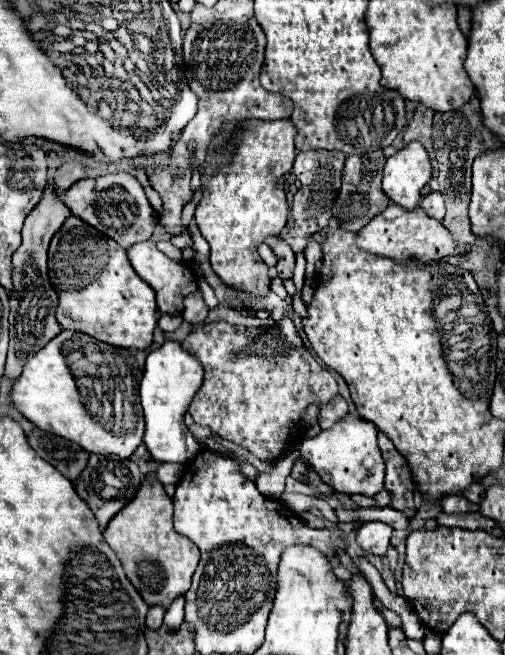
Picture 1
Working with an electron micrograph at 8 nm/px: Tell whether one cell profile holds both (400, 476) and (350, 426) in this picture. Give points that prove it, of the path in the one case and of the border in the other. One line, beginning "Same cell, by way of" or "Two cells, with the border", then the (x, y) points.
Two cells, with the border (379, 431), (377, 435), (378, 446), (380, 447), (385, 462), (384, 489)

